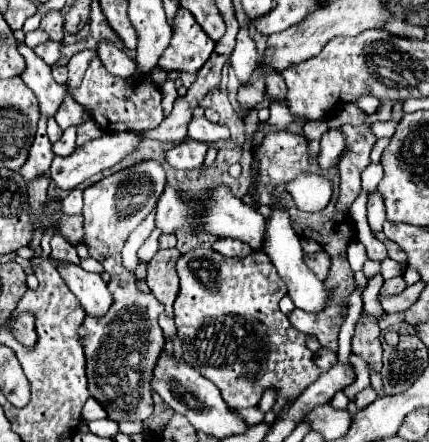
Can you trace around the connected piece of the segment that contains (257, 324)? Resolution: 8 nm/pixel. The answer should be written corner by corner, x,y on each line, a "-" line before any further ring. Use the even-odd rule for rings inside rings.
195,248
177,258
175,270
181,280
175,300
175,324
177,336
183,342
183,358
221,390
233,410
259,404
265,388
277,388
283,400
297,398
305,386
319,378
321,372
313,362
313,352
307,348
309,334
295,330
279,310
279,300
285,296
285,282
281,282
275,266
263,252
251,252
247,258
227,258
215,250

